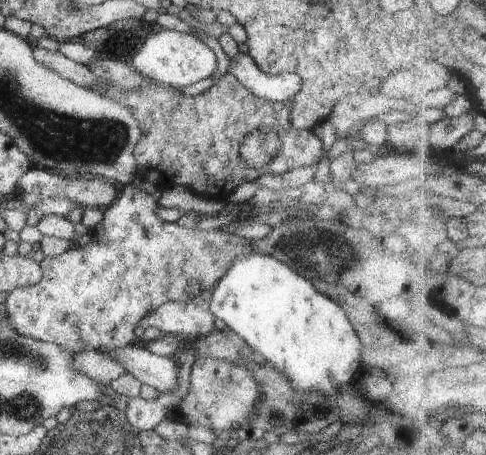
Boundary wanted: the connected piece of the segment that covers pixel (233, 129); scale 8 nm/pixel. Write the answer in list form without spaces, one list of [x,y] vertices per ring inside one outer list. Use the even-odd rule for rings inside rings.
[[[91,59],[84,68],[89,68],[97,78],[107,81],[87,90],[113,99],[113,102],[119,102],[133,111],[140,131],[137,144],[133,147],[133,158],[137,160],[135,176],[147,180],[161,193],[171,186],[182,186],[200,195],[226,199],[236,186],[253,181],[262,174],[279,174],[298,166],[317,164],[325,155],[321,140],[313,130],[299,130],[289,124],[292,98],[285,102],[257,98],[230,72],[203,92],[185,96],[177,88],[143,78],[119,60]],[[263,126],[275,130],[281,146],[269,164],[249,168],[239,158],[239,146],[249,132]]]

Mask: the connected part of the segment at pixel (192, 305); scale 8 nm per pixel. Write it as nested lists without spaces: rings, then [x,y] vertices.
[[[215,283],[207,290],[200,290],[189,302],[165,302],[138,323],[143,330],[149,326],[158,328],[162,333],[182,335],[190,340],[206,335],[214,329],[214,316],[209,310],[209,298]]]

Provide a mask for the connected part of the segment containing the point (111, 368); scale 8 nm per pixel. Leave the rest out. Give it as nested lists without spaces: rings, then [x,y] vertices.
[[[73,349],[73,360],[71,370],[85,374],[87,378],[93,378],[100,384],[108,384],[118,376],[125,373],[125,368],[111,360],[105,351],[86,349],[85,351]]]

